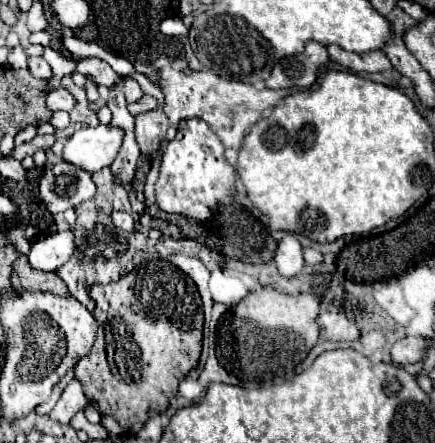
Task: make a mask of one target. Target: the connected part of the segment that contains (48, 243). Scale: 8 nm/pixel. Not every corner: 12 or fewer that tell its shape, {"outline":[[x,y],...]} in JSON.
{"outline":[[72,230],[36,242],[32,268],[52,272],[70,260]]}

